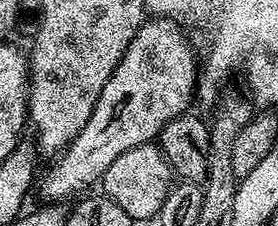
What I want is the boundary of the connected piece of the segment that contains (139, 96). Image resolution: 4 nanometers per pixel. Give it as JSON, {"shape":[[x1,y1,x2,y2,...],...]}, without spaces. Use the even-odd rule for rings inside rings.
{"shape":[[170,17,144,20,121,63,109,75,109,83,101,90,101,99,97,99,89,123,81,127,77,139,52,160,55,162,44,173,42,170,37,193,39,189,44,202,67,203,86,194,90,185,98,186,102,182,105,171,125,151,152,144,169,119,177,119,177,115,192,108,201,65,197,57,195,61,191,41,179,25,182,24]]}

